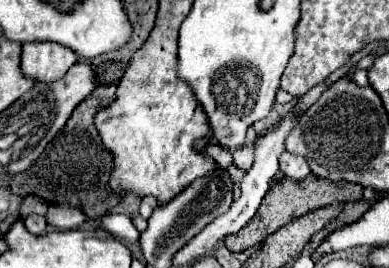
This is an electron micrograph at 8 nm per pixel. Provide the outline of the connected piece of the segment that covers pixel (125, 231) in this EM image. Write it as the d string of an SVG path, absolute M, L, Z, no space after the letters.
M111 214L111 216L103 216L101 224L105 230L109 230L113 236L123 238L127 244L137 244L139 242L139 232L133 226L131 218L123 216L123 214Z

